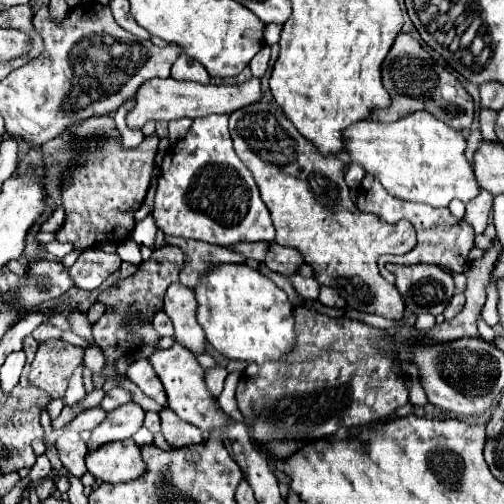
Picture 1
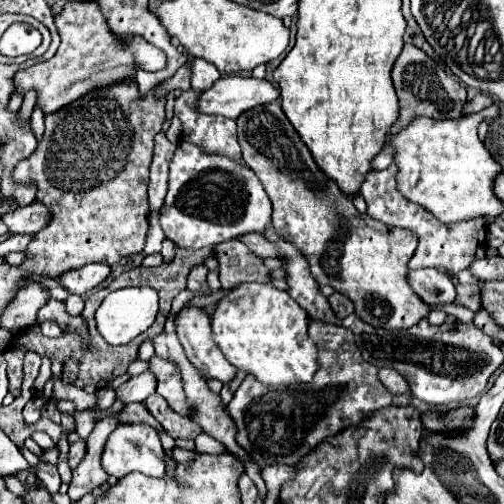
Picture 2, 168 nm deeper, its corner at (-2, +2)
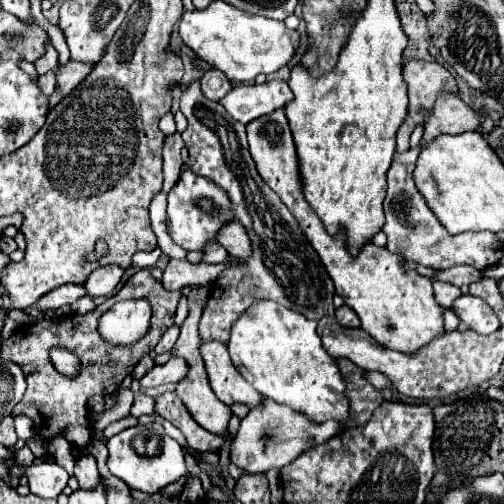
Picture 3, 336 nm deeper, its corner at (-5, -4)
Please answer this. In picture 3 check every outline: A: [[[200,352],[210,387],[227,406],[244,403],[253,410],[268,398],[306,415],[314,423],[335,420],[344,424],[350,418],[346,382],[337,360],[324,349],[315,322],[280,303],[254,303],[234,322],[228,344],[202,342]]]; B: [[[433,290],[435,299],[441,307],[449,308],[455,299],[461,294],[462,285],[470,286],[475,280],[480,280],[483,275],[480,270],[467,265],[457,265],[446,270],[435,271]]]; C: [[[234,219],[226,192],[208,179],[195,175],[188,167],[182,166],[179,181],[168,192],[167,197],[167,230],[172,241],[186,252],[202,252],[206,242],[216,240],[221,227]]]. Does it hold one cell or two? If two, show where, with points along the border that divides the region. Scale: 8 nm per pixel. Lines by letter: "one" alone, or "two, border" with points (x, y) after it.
A: two, border (227, 344), (226, 348), (231, 362), (241, 376), (264, 398)
B: two, border (433, 282), (435, 280), (450, 282), (459, 288)
C: one

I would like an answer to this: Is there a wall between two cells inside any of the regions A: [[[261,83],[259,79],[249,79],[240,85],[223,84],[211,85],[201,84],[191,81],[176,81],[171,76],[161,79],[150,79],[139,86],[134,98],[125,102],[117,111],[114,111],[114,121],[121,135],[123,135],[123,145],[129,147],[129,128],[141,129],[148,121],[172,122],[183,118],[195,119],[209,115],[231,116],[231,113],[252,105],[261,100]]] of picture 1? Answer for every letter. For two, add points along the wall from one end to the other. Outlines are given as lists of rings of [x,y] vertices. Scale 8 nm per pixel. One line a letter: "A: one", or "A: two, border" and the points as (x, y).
A: two, border (134, 98), (133, 106), (125, 117), (126, 123), (130, 127)

